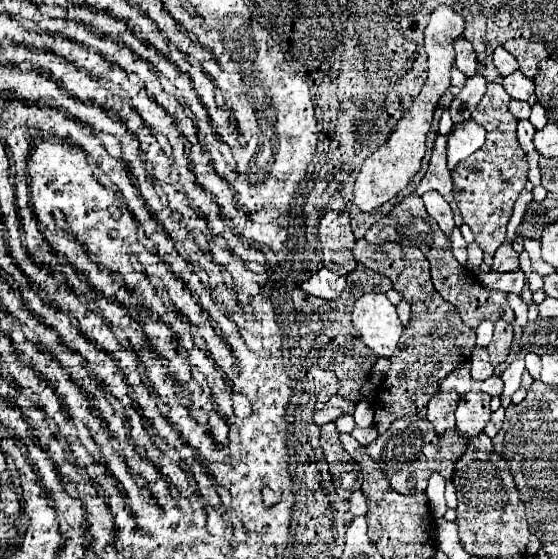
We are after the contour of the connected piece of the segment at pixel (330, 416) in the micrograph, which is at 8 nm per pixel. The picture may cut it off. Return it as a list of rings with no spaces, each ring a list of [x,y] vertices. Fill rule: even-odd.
[[[332,396],[322,410],[316,410],[312,420],[316,420],[316,426],[322,426],[322,424],[328,424],[328,422],[334,422],[338,416],[342,414],[354,414],[354,402],[348,400],[348,398],[342,398],[342,396]]]

